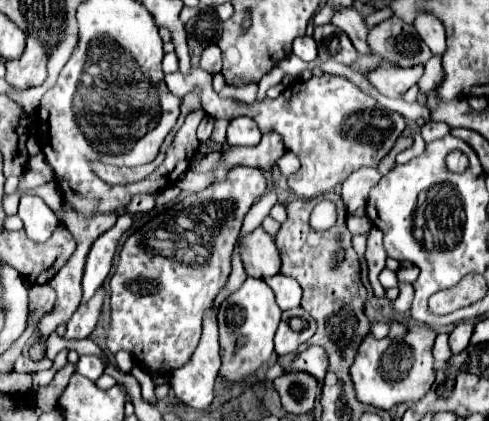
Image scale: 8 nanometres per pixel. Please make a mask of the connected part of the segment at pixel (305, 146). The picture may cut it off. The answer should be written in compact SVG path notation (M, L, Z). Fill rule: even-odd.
M193 68L189 76L173 72L165 76L169 92L183 98L191 88L201 88L203 110L213 118L237 118L251 116L261 132L277 132L283 136L285 146L301 158L301 168L287 178L289 188L299 198L315 198L341 184L349 174L363 166L377 166L393 148L399 134L405 130L405 120L397 112L385 112L373 98L363 98L361 88L351 80L335 74L313 76L307 82L295 80L287 86L279 98L265 98L263 102L243 104L235 100L223 100L211 86L211 74Z

